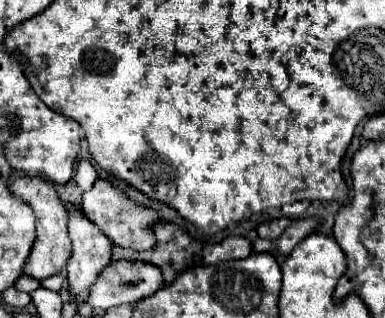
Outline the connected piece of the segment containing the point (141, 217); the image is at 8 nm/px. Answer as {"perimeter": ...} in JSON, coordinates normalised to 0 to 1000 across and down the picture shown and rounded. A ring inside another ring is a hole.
{"perimeter":[[[252,563],[247,582],[231,601],[216,607],[210,664],[304,777],[335,777],[335,783],[351,783],[351,789],[382,789],[382,783],[392,783],[403,770],[403,745],[392,733],[392,708],[413,695],[413,676],[397,657],[361,651],[356,638],[345,638],[345,632],[325,626],[319,613],[309,613],[283,569]]]}

